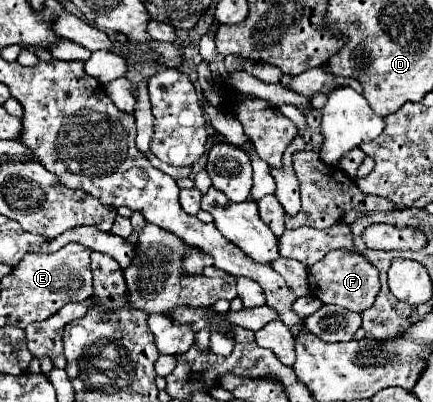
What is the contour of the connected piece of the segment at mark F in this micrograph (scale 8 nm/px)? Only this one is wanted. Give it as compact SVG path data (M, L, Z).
M332 251L322 261L308 267L308 283L310 283L312 295L318 297L322 303L340 305L340 307L346 307L356 313L370 309L380 291L376 267L372 263L368 263L362 255L344 253L344 251Z

